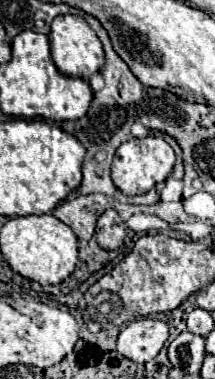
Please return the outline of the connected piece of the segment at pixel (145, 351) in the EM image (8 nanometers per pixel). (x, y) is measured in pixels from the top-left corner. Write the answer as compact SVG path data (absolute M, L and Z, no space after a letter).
M136 319L118 335L118 353L134 363L146 363L158 355L168 339L168 325L156 319Z

